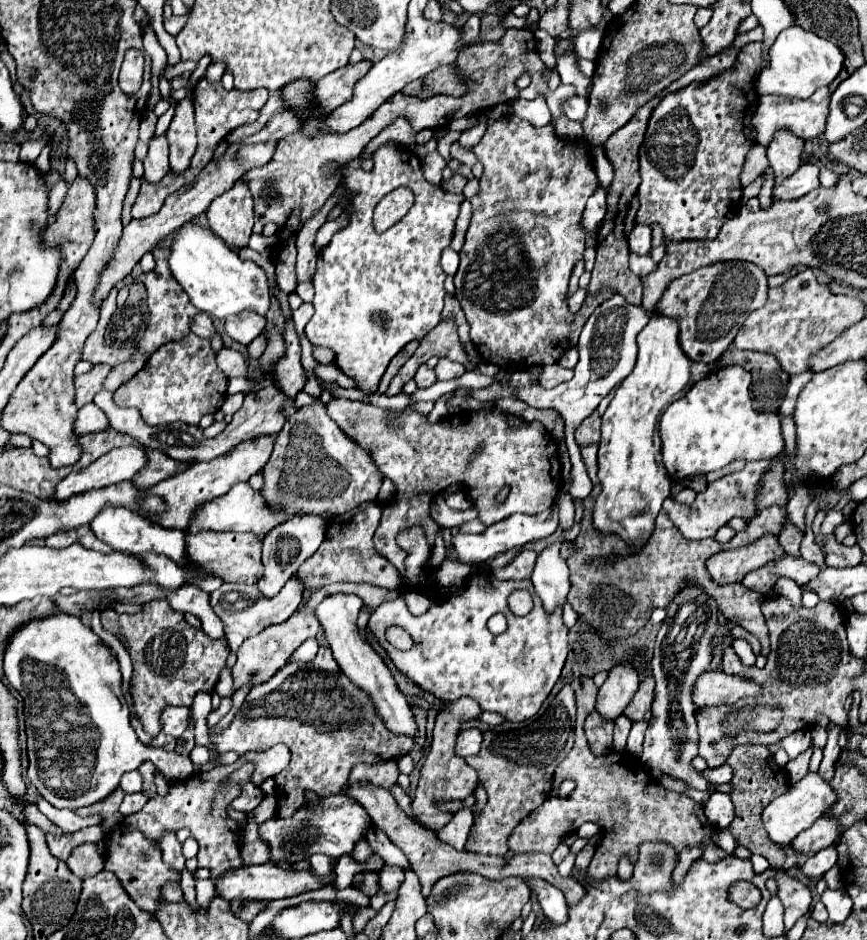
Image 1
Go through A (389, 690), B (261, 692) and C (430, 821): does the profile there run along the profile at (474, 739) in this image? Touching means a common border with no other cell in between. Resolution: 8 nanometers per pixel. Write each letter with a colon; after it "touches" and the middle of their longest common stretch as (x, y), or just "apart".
A: apart
B: apart
C: touches (454, 746)

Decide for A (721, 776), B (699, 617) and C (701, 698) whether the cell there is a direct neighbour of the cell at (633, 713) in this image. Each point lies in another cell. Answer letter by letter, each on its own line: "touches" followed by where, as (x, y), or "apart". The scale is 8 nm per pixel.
A: apart
B: touches (654, 696)
C: apart

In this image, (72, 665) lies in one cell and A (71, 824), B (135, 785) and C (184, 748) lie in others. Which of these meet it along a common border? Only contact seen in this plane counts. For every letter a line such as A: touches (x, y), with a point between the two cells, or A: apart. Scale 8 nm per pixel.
A: touches (54, 806)
B: touches (125, 773)
C: touches (180, 753)

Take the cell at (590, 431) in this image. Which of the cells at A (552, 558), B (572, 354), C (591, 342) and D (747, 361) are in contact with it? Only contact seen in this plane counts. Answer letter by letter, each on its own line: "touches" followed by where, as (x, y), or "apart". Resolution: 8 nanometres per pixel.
A: apart
B: apart
C: touches (579, 425)
D: apart

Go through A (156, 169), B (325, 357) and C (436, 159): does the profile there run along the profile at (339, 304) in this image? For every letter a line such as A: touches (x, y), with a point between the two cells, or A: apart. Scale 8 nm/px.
A: apart
B: touches (327, 348)
C: touches (424, 176)

